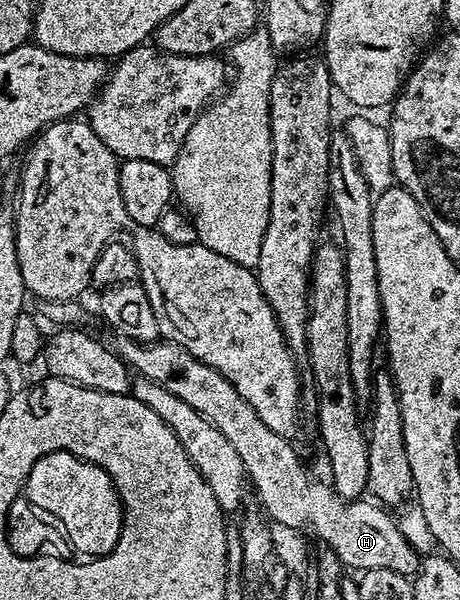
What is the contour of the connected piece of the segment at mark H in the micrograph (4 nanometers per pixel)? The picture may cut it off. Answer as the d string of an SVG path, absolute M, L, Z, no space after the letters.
M122 337L116 341L115 352L127 366L140 377L159 384L159 388L167 388L167 392L179 396L179 400L191 404L203 420L215 424L215 428L227 436L235 452L239 452L239 460L243 460L245 477L252 493L254 490L261 501L260 509L272 521L300 532L307 531L310 526L325 541L324 545L335 552L341 565L350 571L390 570L406 576L416 575L419 555L404 538L404 529L397 527L396 520L389 515L392 513L376 501L347 501L337 495L331 485L309 482L308 472L293 451L294 443L282 434L271 432L271 428L259 420L255 408L235 392L219 371L195 360L191 352L173 342L158 340L142 344L133 338Z

